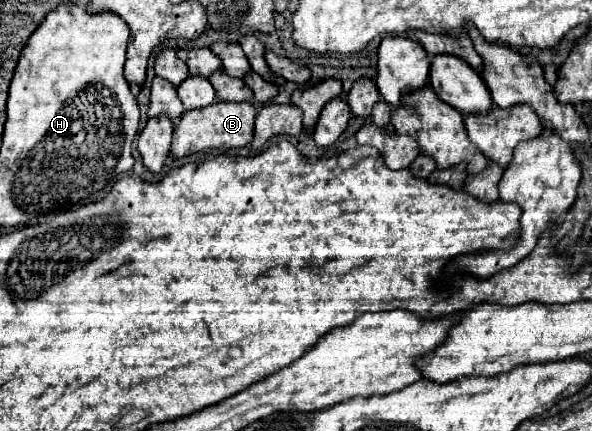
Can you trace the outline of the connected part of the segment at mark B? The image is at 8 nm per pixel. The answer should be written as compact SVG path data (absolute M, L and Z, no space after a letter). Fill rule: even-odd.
M217 101L209 107L185 111L179 123L173 131L173 145L171 153L175 157L187 157L191 153L203 151L203 149L231 149L231 147L243 147L253 139L253 121L255 121L255 105L251 101L241 103L227 103Z

